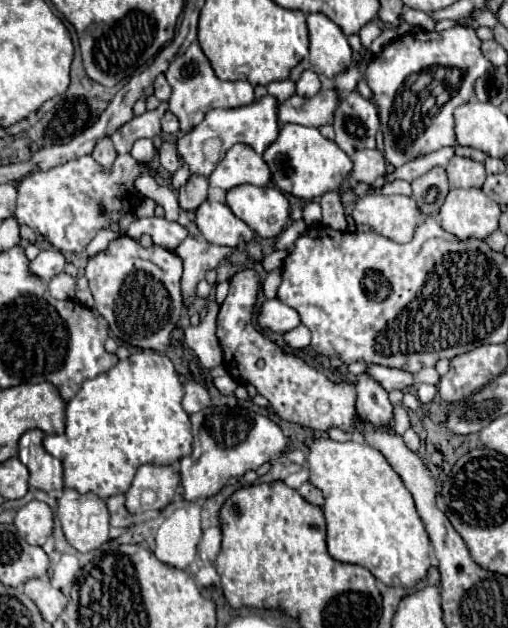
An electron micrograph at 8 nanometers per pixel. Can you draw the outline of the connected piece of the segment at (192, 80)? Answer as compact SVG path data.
M197 41L191 43L189 49L181 57L173 59L169 69L165 71L165 77L167 77L167 81L173 89L171 99L169 99L169 107L179 117L181 131L189 131L195 125L199 125L209 109L215 109L215 107L243 107L243 105L249 105L253 101L253 85L245 79L241 79L241 81L221 81L215 75L209 59L205 57L205 53L201 51Z

